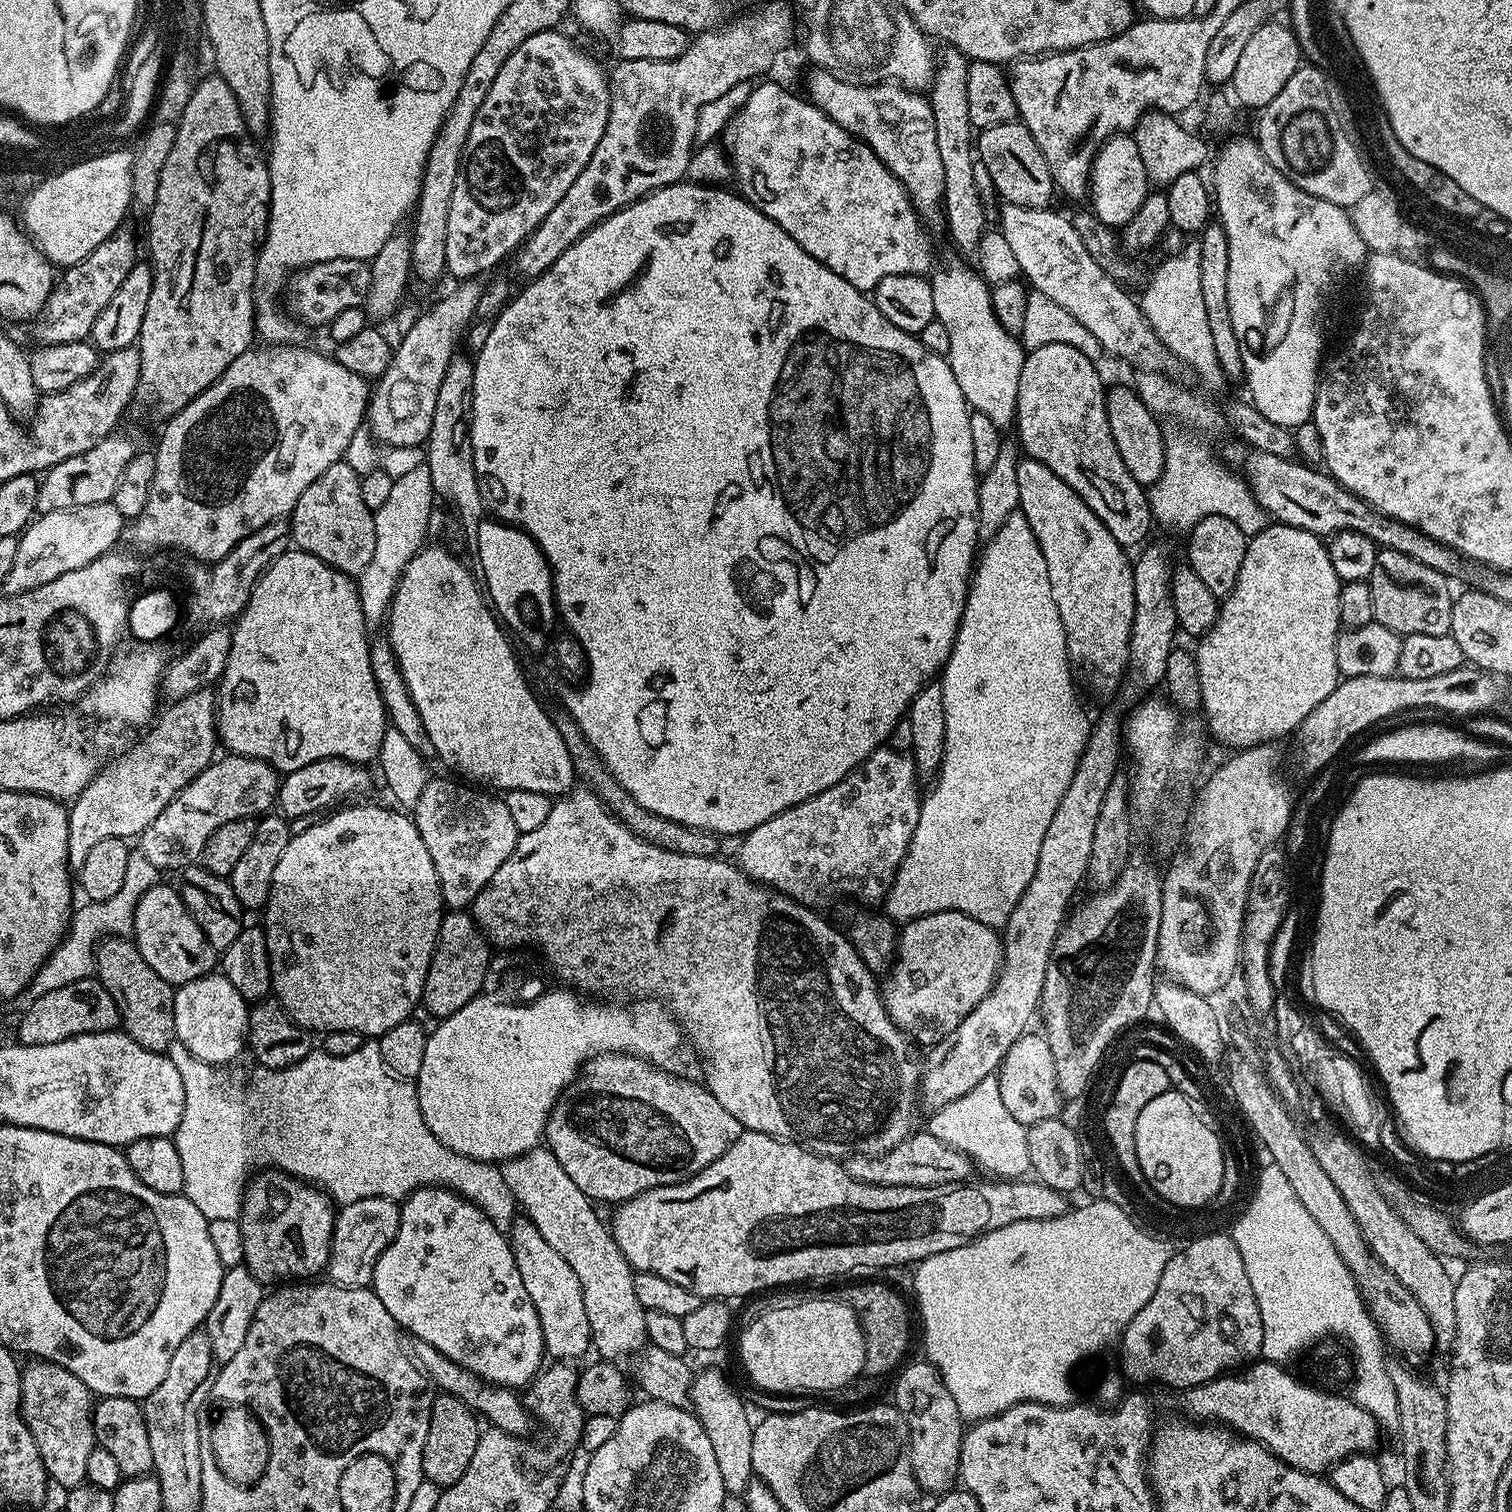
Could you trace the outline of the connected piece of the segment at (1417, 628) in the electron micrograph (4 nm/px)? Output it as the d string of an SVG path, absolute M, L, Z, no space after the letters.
M1380 548L1376 553L1374 570L1367 579L1370 586L1370 598L1374 602L1374 621L1386 626L1386 630L1394 630L1401 638L1410 634L1434 634L1447 636L1452 631L1452 602L1454 591L1449 577L1443 576L1438 570L1430 570L1430 566L1422 566L1422 562L1414 562L1406 554L1398 550Z

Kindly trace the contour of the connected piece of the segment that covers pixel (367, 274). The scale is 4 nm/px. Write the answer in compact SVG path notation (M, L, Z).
M334 258L318 264L310 264L307 268L299 269L296 276L287 281L288 304L286 308L293 317L298 318L301 325L320 324L326 326L342 310L361 307L370 290L372 278L371 263L355 260L354 258Z

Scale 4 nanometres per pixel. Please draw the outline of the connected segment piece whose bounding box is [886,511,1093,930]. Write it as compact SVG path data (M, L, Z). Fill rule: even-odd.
M1019 511L1010 514L1010 518L1006 518L1006 522L985 544L988 545L985 548L983 545L982 555L979 557L970 581L968 601L960 619L952 653L945 662L942 675L938 680L942 686L942 706L946 710L944 753L934 777L936 785L933 786L929 796L927 793L923 797L918 826L914 826L914 838L910 838L910 846L902 858L899 870L896 871L896 881L890 886L886 897L886 905L888 904L886 916L893 922L917 920L935 912L961 912L986 926L997 930L1003 929L1010 914L1018 906L1022 894L1026 894L1026 888L1034 878L1034 870L1038 870L1038 850L1042 850L1042 838L1046 838L1050 818L1054 818L1054 810L1058 810L1058 802L1062 802L1062 794L1066 794L1078 770L1078 762L1082 758L1088 736L1092 732L1093 721L1088 720L1079 698L1076 697L1076 688L1072 685L1074 668L1068 658L1066 630L1062 626L1058 606L1054 606L1054 594L1050 594L1050 574L1046 570L1046 558L1042 558L1038 538L1034 538L1034 530L1030 530L1030 522L1026 522L1026 518Z

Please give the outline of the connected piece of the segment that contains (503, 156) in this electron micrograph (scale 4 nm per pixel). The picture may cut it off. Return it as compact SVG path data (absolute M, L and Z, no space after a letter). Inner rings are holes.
M560 30L534 34L534 38L526 38L510 58L506 58L502 70L498 70L498 78L494 78L494 86L490 86L490 94L486 94L486 102L478 109L474 118L474 126L470 126L470 134L466 138L466 146L462 150L462 162L458 174L458 186L454 186L454 198L450 198L450 222L446 226L446 269L447 275L456 276L457 281L471 280L483 277L483 272L491 270L495 264L500 264L504 259L511 257L516 249L524 243L529 234L562 202L562 194L570 190L574 178L586 170L586 162L590 162L590 154L598 150L598 142L602 142L602 134L606 134L606 122L610 118L610 90L608 82L610 76L603 72L574 41L568 36L563 36Z

